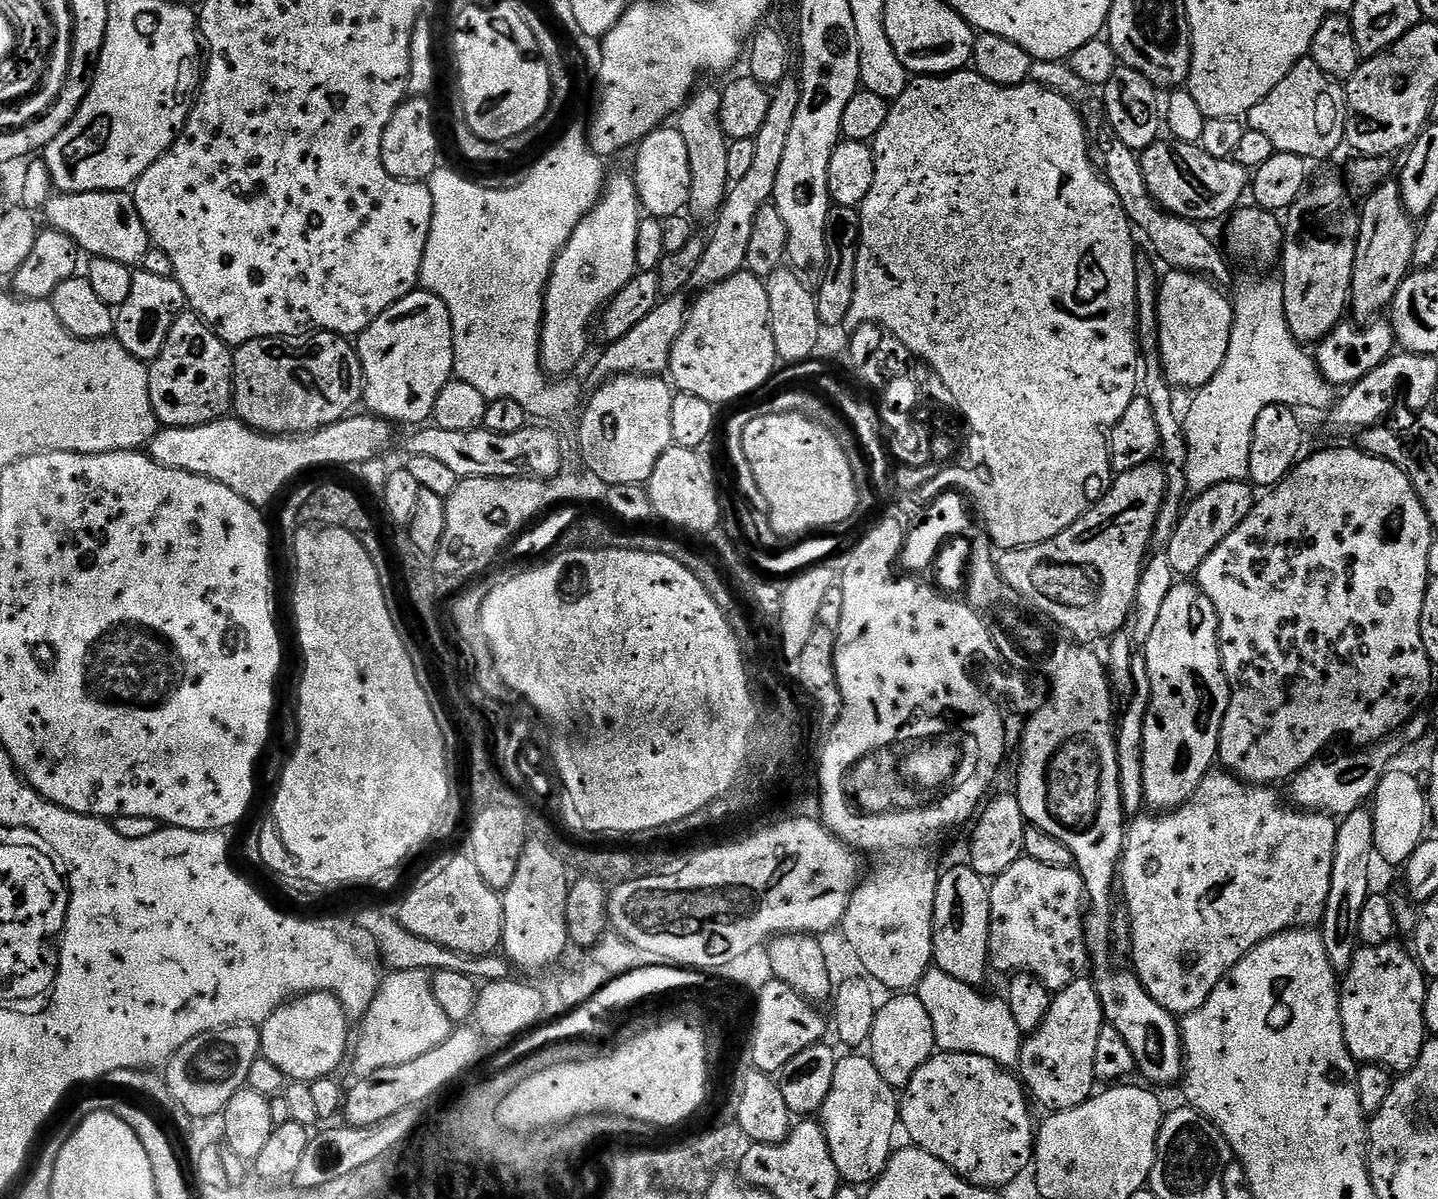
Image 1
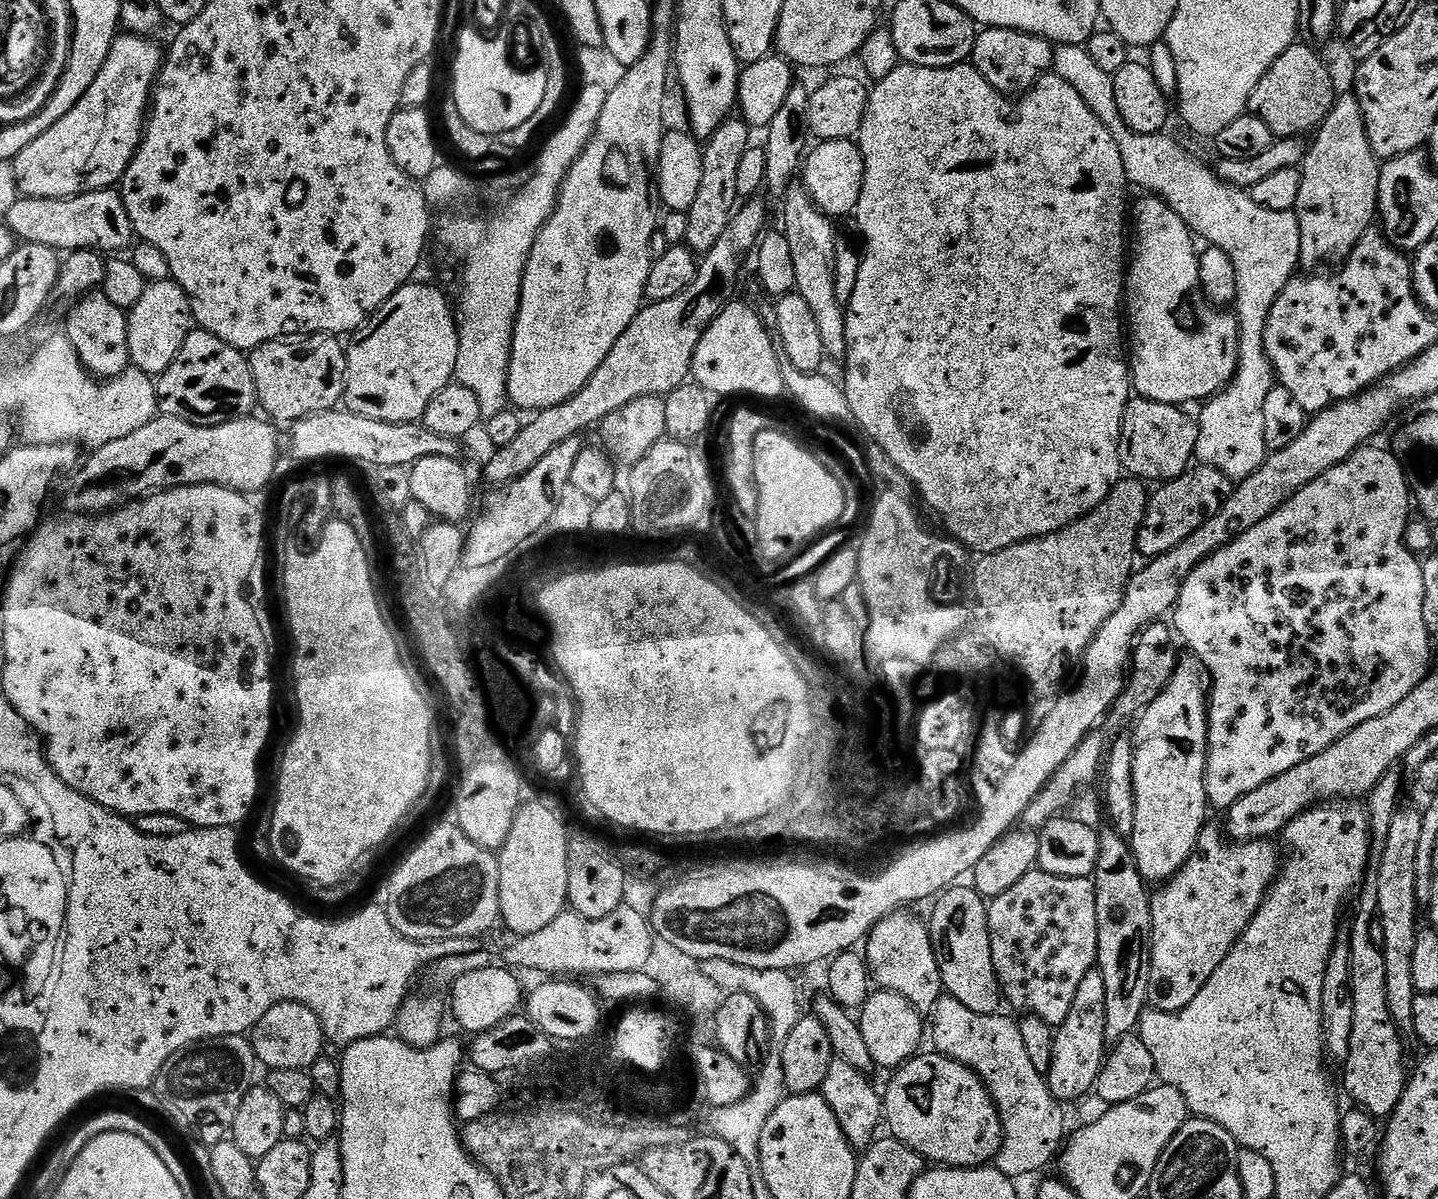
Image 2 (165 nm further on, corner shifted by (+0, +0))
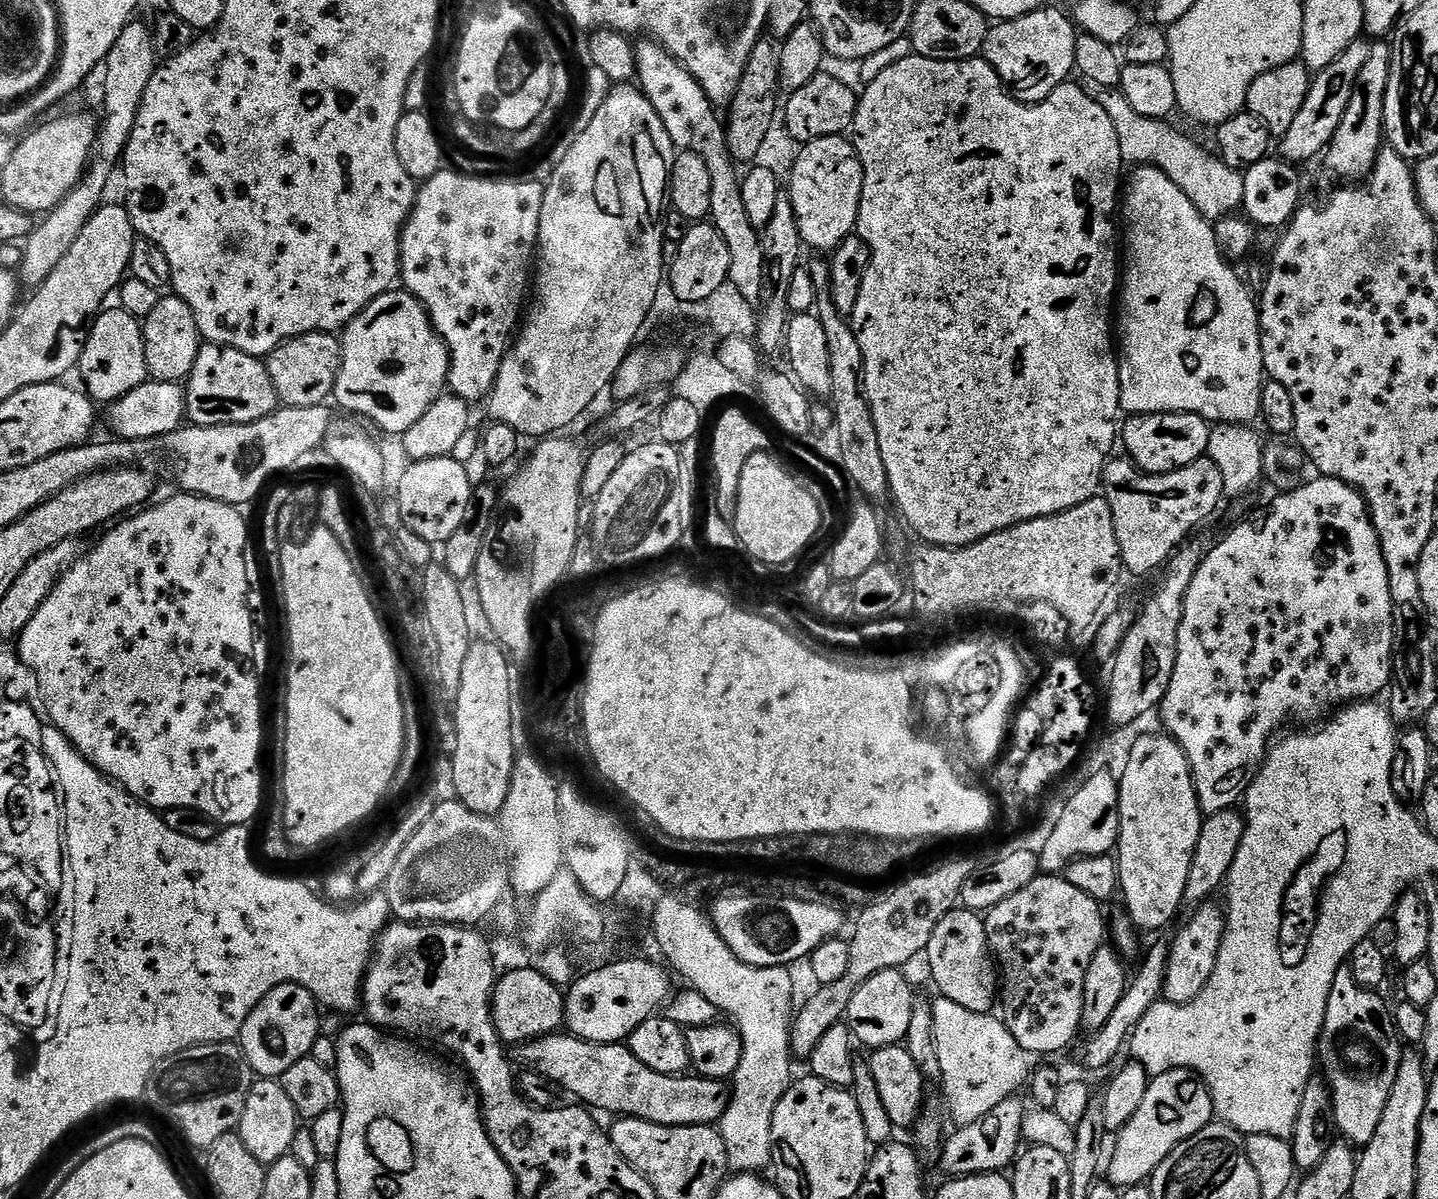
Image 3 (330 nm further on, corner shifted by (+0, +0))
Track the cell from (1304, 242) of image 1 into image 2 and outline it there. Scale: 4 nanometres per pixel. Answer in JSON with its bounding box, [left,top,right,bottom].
[1294,93,1381,270]

